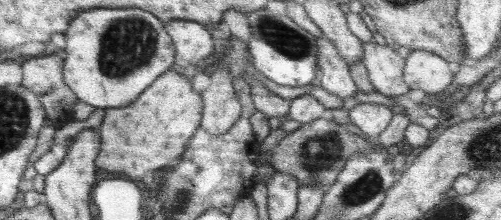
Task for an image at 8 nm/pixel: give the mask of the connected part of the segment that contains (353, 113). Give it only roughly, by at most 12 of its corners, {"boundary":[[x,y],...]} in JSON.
{"boundary":[[381,105],[350,110],[351,128],[376,139],[393,119]]}

